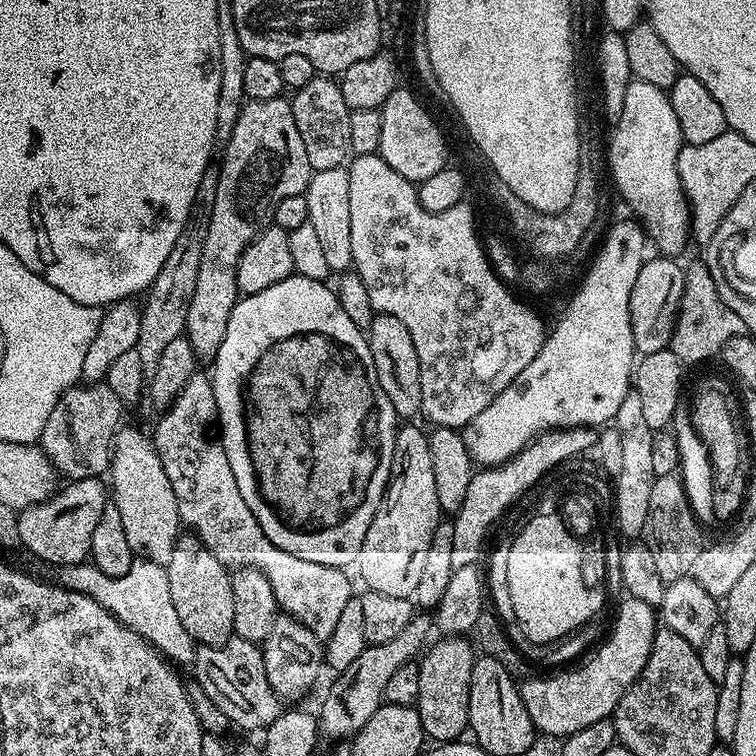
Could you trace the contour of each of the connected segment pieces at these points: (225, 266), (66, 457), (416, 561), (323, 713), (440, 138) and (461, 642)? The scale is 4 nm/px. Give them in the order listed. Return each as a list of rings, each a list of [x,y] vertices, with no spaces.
[[[284,98],[248,100],[238,114],[234,134],[223,145],[223,148],[224,161],[220,160],[218,164],[220,177],[214,201],[214,214],[211,215],[210,228],[203,243],[198,280],[195,283],[193,297],[190,298],[184,328],[190,346],[200,358],[215,357],[216,351],[222,346],[222,338],[226,338],[226,322],[230,322],[230,314],[238,299],[236,290],[238,258],[242,258],[246,246],[250,246],[252,239],[263,228],[269,227],[278,202],[282,202],[282,198],[305,195],[313,175],[310,158],[306,158],[306,146],[294,122],[294,110],[291,103]]]
[[[84,382],[79,386],[67,388],[60,395],[60,400],[54,406],[54,410],[50,410],[50,418],[39,438],[45,455],[48,456],[57,473],[61,477],[68,476],[64,478],[69,481],[103,477],[109,471],[112,462],[112,443],[122,427],[120,419],[123,418],[124,412],[126,412],[126,406],[118,398],[118,394],[114,394],[114,390],[108,388],[107,383]]]
[[[408,422],[405,426],[397,427],[396,437],[394,438],[394,454],[392,455],[392,475],[388,478],[388,486],[384,489],[384,496],[380,499],[378,510],[374,514],[374,518],[370,522],[370,530],[366,530],[366,538],[362,542],[362,550],[360,551],[360,559],[358,561],[358,569],[360,568],[360,576],[368,583],[367,587],[378,594],[394,594],[394,598],[415,597],[418,590],[418,581],[422,575],[422,569],[426,563],[426,553],[430,550],[430,538],[434,538],[434,530],[442,522],[442,513],[438,504],[437,491],[434,484],[433,459],[430,456],[430,446],[428,445],[428,436],[426,432],[420,428],[415,428],[415,423]]]
[[[416,614],[413,615],[410,626],[400,631],[391,642],[369,644],[364,648],[362,654],[358,654],[358,659],[335,677],[336,681],[329,686],[328,693],[320,704],[318,723],[321,737],[328,739],[329,736],[333,742],[344,742],[356,736],[358,730],[362,730],[362,726],[366,726],[366,722],[374,718],[374,710],[378,710],[384,703],[386,685],[394,670],[398,670],[398,666],[413,663],[421,655],[425,647],[424,639],[433,628],[434,620],[431,615]]]
[[[398,86],[386,98],[384,105],[378,109],[382,118],[382,142],[378,155],[398,170],[402,178],[419,182],[438,174],[448,163],[448,148],[444,145],[444,136],[436,125],[436,120],[424,109],[424,104],[404,86]]]
[[[444,636],[430,648],[418,660],[420,673],[416,704],[424,735],[432,742],[456,742],[463,737],[460,736],[463,732],[469,731],[470,674],[474,670],[477,653],[473,641],[464,636]]]

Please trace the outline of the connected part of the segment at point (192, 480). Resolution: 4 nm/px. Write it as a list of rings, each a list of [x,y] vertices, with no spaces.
[[[197,374],[182,386],[182,394],[163,409],[156,433],[150,439],[170,478],[170,490],[178,502],[178,514],[183,527],[200,539],[229,570],[257,568],[268,576],[279,607],[299,624],[305,624],[322,642],[327,642],[338,626],[338,618],[346,602],[354,598],[348,572],[342,568],[322,566],[318,562],[306,562],[294,554],[286,554],[258,526],[258,518],[246,506],[246,498],[238,490],[234,470],[226,458],[224,444],[218,435],[216,399],[211,379]]]

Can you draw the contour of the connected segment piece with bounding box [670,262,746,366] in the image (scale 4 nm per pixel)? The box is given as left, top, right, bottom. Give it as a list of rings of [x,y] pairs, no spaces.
[[[700,262],[684,274],[684,289],[680,299],[680,313],[676,315],[676,325],[672,335],[671,349],[678,354],[681,364],[691,366],[703,360],[719,357],[722,346],[730,342],[730,338],[745,335],[746,329],[742,318],[722,302],[722,294],[718,294],[718,286],[714,286],[714,278],[710,274],[707,263]]]

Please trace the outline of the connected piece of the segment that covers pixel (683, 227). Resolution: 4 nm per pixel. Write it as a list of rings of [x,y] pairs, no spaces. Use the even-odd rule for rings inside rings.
[[[633,80],[630,82],[630,86],[626,86],[626,102],[622,106],[622,114],[614,122],[616,128],[612,132],[612,141],[606,144],[606,168],[612,171],[612,180],[616,183],[616,188],[620,191],[620,196],[626,203],[632,207],[631,215],[635,217],[637,221],[642,225],[647,239],[656,243],[656,252],[663,254],[669,258],[679,257],[679,252],[683,250],[687,244],[690,244],[690,237],[692,234],[692,207],[688,205],[688,196],[684,192],[682,182],[678,178],[678,166],[676,165],[676,159],[680,153],[682,147],[682,137],[680,134],[680,127],[678,126],[678,117],[674,115],[674,106],[668,100],[668,92],[658,86],[650,86],[650,82],[642,82],[641,80]]]

